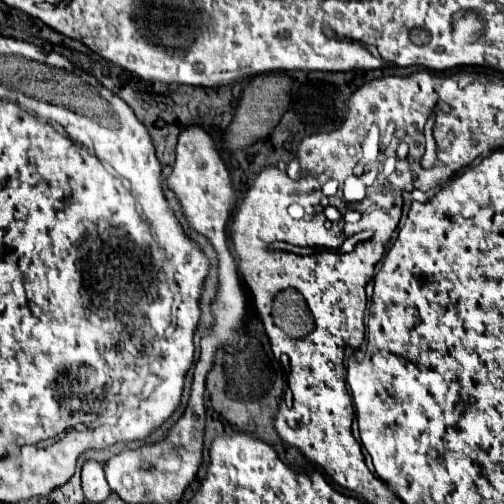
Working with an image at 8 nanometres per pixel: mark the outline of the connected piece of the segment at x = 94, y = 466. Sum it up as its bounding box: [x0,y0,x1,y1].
[81,459,111,503]

